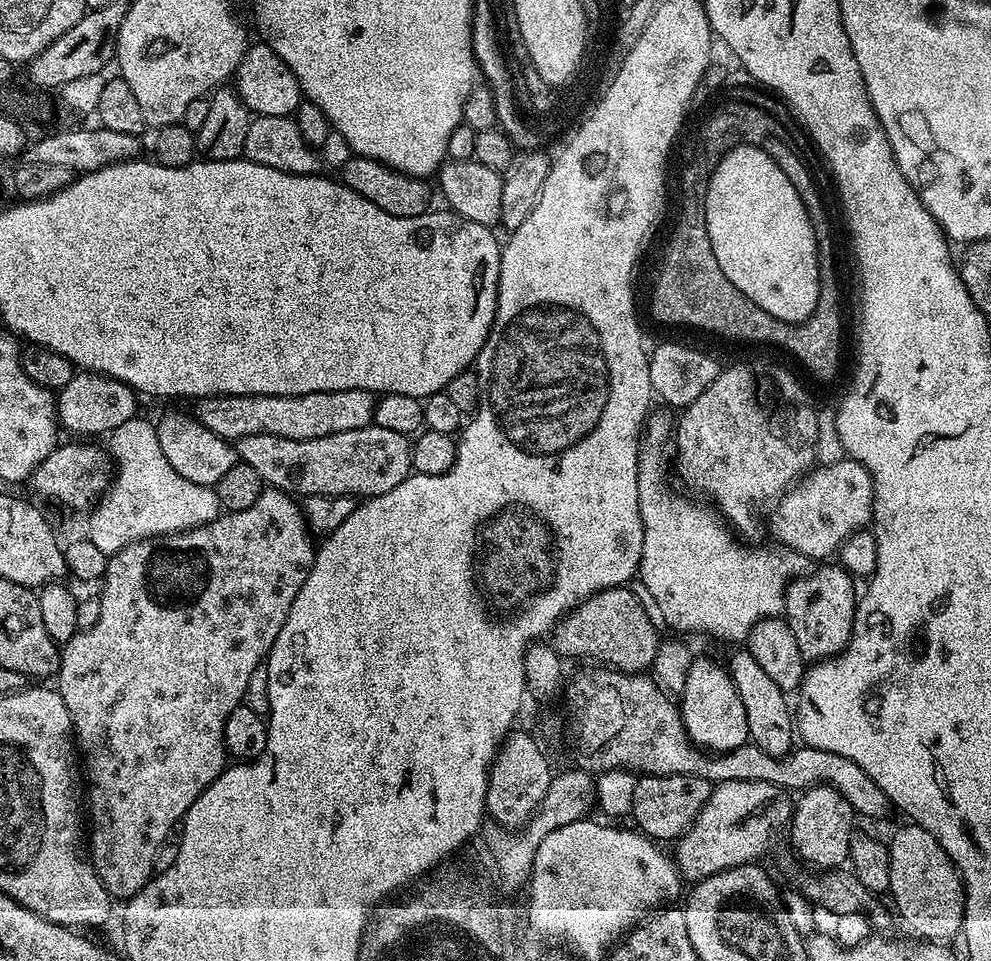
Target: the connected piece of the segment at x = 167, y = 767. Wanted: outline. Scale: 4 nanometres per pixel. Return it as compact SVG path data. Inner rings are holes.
M265 487L264 491L259 493L254 502L254 506L250 506L250 510L238 510L237 512L230 512L221 514L216 517L210 524L203 524L197 528L191 528L185 532L175 532L169 536L151 536L145 540L135 540L130 546L126 546L122 550L118 550L114 555L108 558L108 568L104 571L104 579L102 587L104 589L98 592L100 601L102 602L102 614L98 618L98 622L94 622L94 626L90 626L90 630L85 632L76 632L74 638L70 638L62 646L60 653L60 670L58 673L58 691L62 702L66 702L66 710L72 719L72 727L74 729L74 740L78 745L79 755L82 757L82 766L88 770L88 792L86 788L86 812L92 815L92 828L90 832L90 859L92 868L98 874L98 878L104 884L104 889L107 890L109 896L115 898L117 901L126 902L134 894L138 894L138 890L142 890L142 886L146 886L146 882L152 879L154 869L158 864L158 857L161 848L165 847L168 835L183 821L184 816L190 810L190 806L202 794L202 790L206 790L206 786L210 786L220 777L221 772L226 767L226 753L224 750L224 723L226 718L230 718L230 714L234 709L241 707L244 699L244 691L250 682L250 674L254 674L254 670L261 667L268 659L268 651L274 648L274 638L278 638L278 630L282 630L282 626L286 622L286 618L290 614L290 606L294 606L294 598L298 594L298 590L302 590L302 582L306 582L306 578L312 573L312 563L316 557L316 548L314 543L313 533L308 527L308 521L304 519L303 507L293 497L286 492L279 492L276 488Z

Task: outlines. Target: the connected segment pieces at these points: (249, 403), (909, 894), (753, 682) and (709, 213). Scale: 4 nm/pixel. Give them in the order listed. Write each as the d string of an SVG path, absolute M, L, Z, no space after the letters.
M334 390L311 392L301 396L201 396L190 408L200 424L226 441L238 442L250 434L274 434L278 438L309 440L326 434L342 434L346 430L358 430L372 423L377 397L366 390Z
M911 822L905 825L887 841L890 858L888 892L896 903L895 915L904 919L913 937L929 942L951 941L951 936L961 935L964 926L964 881L930 830L922 830L922 826Z
M746 650L734 653L732 661L727 662L726 669L737 688L738 698L745 707L751 743L772 756L787 756L794 748L794 712L790 704L788 708L789 697L778 686L778 682L773 682L766 675L766 670L762 670L762 666L754 662L754 658Z
M738 144L721 156L712 170L712 175L708 177L708 189L704 195L704 217L714 258L718 258L718 266L722 266L722 274L726 274L730 282L734 282L734 286L743 296L750 298L750 302L754 302L759 308L766 310L768 316L781 320L783 324L803 324L812 317L814 310L820 306L820 250L816 243L816 231L802 198L798 198L798 190L794 190L794 182L790 182L790 178L782 174L782 166L778 166L778 162L774 162L774 158L770 158L770 154L766 154L764 148L753 144Z

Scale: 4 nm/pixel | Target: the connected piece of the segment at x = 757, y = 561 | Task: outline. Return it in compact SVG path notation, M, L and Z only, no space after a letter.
M653 411L642 433L643 447L638 462L638 510L642 514L644 537L638 580L652 595L660 611L659 619L664 619L676 631L673 633L705 632L720 640L747 641L750 630L758 622L783 613L784 591L793 577L809 571L809 561L796 552L776 546L743 548L733 529L715 507L707 503L695 504L668 492L660 447L667 440L669 443L673 432L673 417Z

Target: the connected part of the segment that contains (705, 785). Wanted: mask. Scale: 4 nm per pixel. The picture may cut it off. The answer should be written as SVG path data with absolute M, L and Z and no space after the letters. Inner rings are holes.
M694 774L641 775L634 786L631 819L636 819L635 827L648 839L657 842L665 842L664 840L675 842L696 821L702 806L706 806L713 787L713 781L698 778Z

